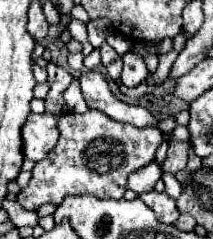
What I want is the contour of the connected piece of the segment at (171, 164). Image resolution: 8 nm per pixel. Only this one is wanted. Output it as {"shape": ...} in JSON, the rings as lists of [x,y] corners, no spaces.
{"shape":[[[173,142],[167,150],[167,158],[161,164],[163,172],[177,174],[187,166],[187,142]]]}

